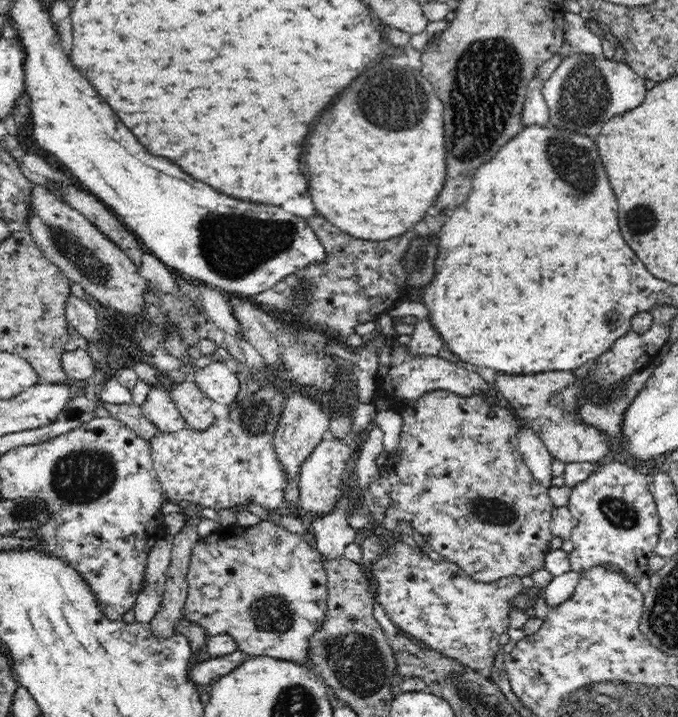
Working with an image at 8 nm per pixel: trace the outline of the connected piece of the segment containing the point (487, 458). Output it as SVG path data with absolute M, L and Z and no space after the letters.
M432 391L421 395L416 402L408 404L402 412L403 426L400 440L396 448L389 453L384 464L386 477L391 484L390 488L390 509L385 513L385 520L382 522L384 530L391 530L393 524L404 520L411 529L420 533L426 543L438 552L439 556L456 564L465 574L468 574L473 581L490 583L500 581L507 577L531 576L534 572L545 568L545 557L550 552L549 546L553 538L551 534L551 513L555 504L550 501L548 489L532 474L528 465L524 462L520 451L518 451L518 426L519 421L513 416L508 407L492 406L481 394L474 394L468 397L461 397L450 391Z

